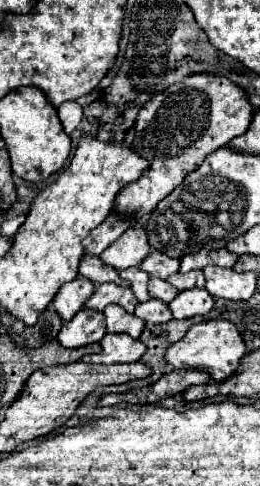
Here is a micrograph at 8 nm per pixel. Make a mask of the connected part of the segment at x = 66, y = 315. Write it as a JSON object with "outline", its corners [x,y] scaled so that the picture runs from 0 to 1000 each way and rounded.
{"outline":[[[296,570],[227,595],[204,615],[204,632],[219,636],[219,644],[235,644],[242,660],[265,660],[304,636],[319,636],[327,619],[358,607],[358,595],[365,586],[342,574]]]}

